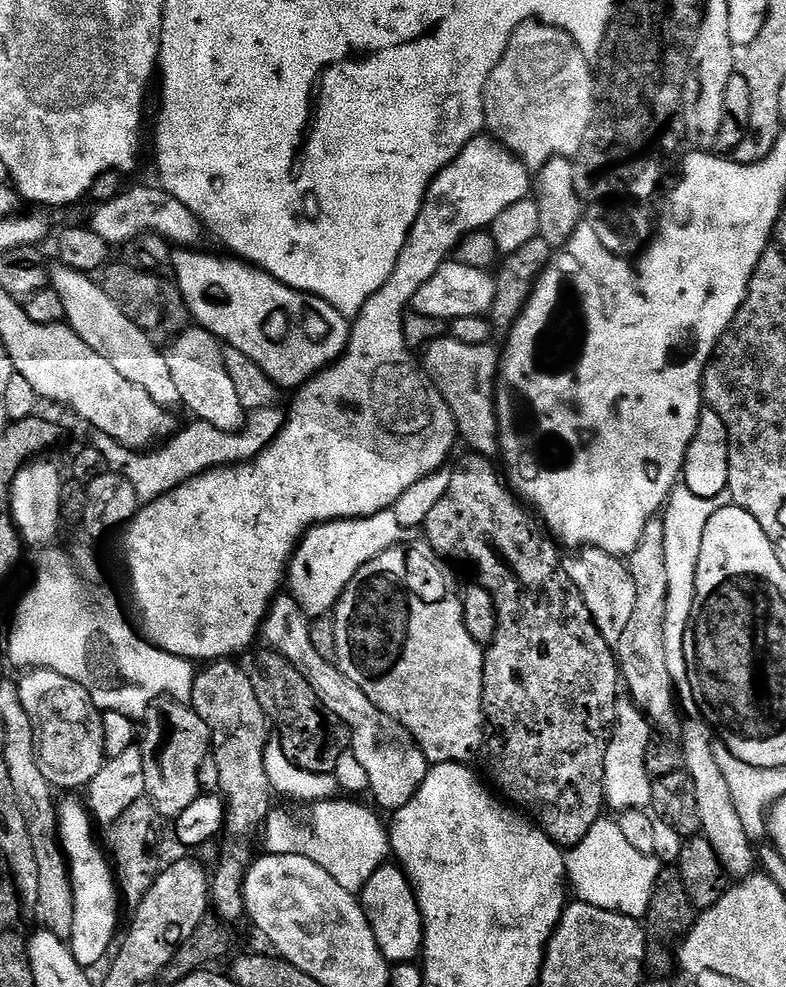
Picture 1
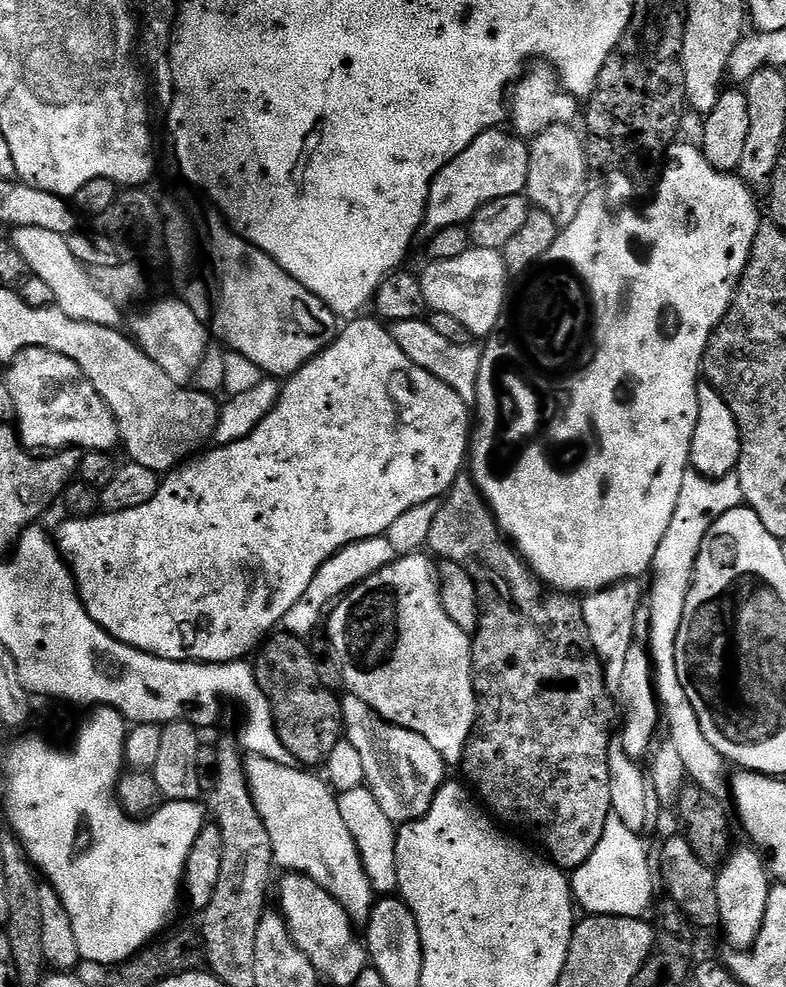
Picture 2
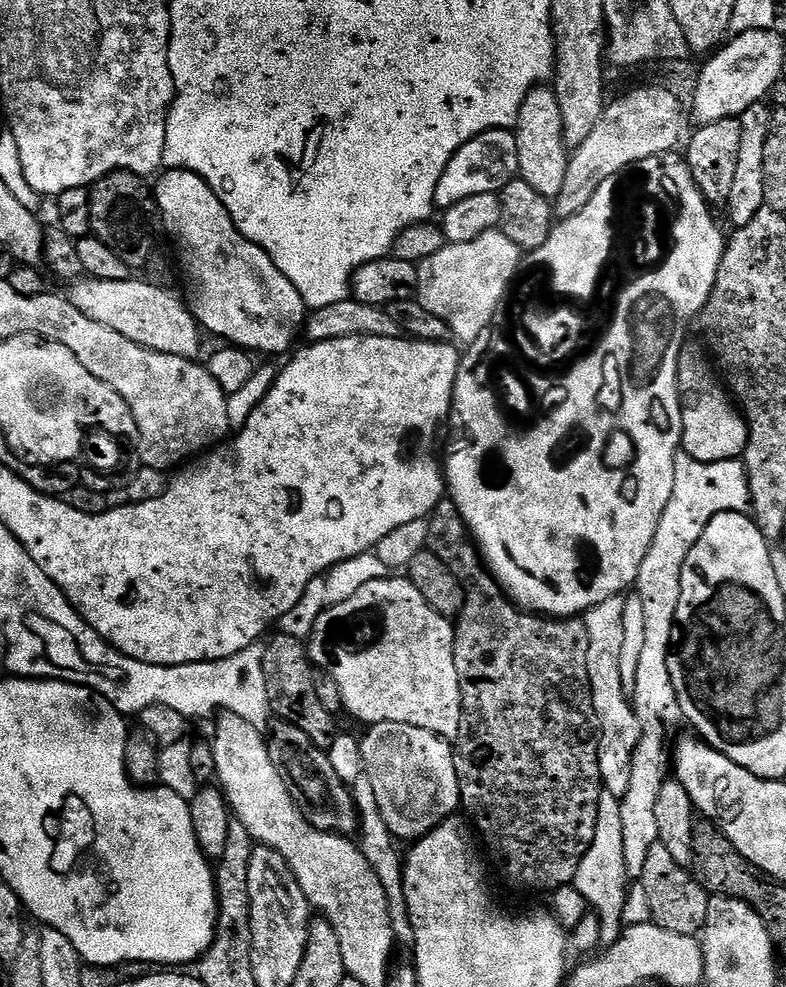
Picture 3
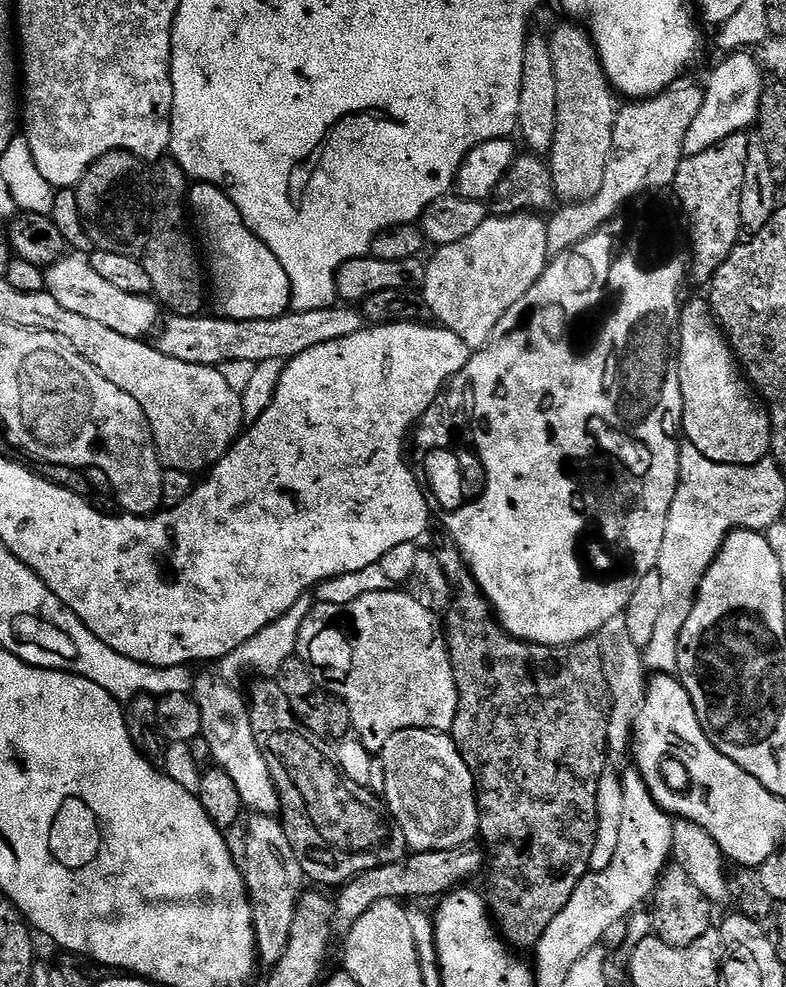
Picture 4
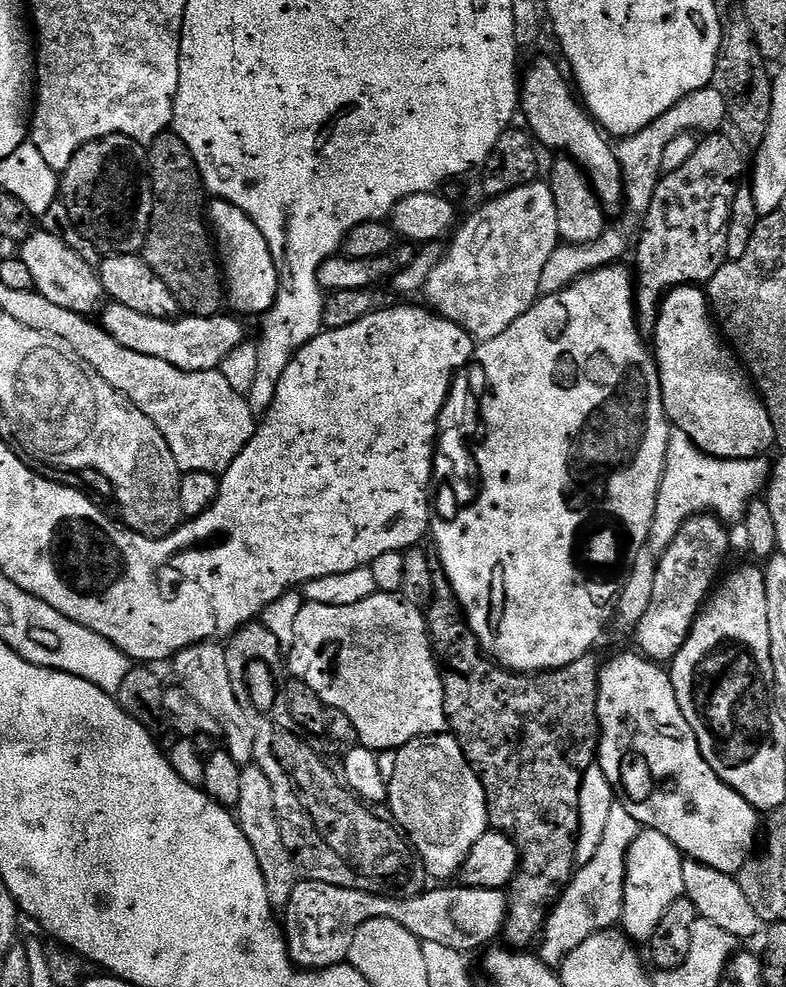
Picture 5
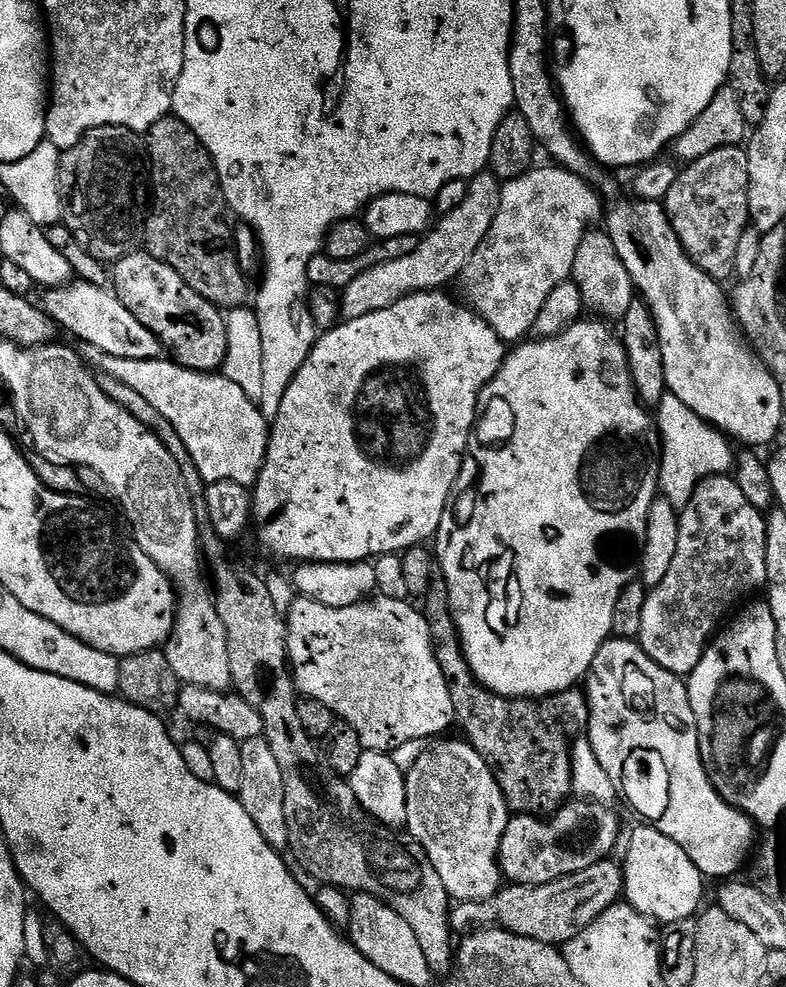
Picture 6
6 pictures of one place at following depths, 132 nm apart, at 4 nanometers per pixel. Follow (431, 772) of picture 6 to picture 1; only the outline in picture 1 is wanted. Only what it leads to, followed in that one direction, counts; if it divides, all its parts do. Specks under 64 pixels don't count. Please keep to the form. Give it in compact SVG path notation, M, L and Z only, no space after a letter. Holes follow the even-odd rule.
M281 594L272 601L268 616L264 620L262 640L273 652L282 654L292 665L299 668L300 673L310 682L314 694L322 698L326 710L330 710L344 724L348 725L350 733L350 750L362 762L369 778L367 791L372 794L384 808L395 810L406 806L410 798L422 786L429 770L428 759L424 752L416 745L416 740L390 714L378 710L366 694L346 674L342 674L339 667L331 659L328 660L316 649L312 641L312 628L309 617L298 606L298 602L291 594Z

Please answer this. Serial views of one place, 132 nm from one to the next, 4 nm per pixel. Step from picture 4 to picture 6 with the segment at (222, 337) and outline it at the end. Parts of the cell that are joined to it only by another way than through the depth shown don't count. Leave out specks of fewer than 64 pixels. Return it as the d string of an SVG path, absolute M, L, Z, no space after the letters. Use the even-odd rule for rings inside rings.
M73 279L61 288L49 288L43 293L42 307L49 318L61 329L77 336L80 344L98 346L107 356L134 358L135 360L159 360L162 356L160 340L122 302L115 291L107 287L90 286L90 282Z

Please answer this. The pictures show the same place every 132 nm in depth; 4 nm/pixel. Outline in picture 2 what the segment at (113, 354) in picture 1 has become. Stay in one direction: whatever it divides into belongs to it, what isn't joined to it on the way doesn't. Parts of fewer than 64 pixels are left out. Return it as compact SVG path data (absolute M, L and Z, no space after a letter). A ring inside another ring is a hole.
M22 226L11 229L10 239L18 254L22 254L22 259L26 261L29 273L42 278L42 282L50 286L50 291L54 294L54 305L62 310L62 314L78 322L90 322L107 328L121 327L121 309L114 302L110 302L110 298L103 296L94 286L94 282L90 282L88 269L70 251L67 235L42 230L41 227Z

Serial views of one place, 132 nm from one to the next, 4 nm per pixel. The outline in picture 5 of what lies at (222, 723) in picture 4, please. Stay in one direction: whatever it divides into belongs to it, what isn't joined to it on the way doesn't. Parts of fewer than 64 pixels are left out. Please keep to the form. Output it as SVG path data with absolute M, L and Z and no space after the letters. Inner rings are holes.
M205 642L203 644L191 644L186 650L182 650L174 658L176 664L176 676L179 686L186 690L186 694L206 714L210 714L216 720L221 729L228 731L227 752L237 760L241 766L253 763L256 755L256 730L252 727L249 713L238 702L238 694L234 694L234 682L230 682L230 669L226 666L225 645L220 642Z

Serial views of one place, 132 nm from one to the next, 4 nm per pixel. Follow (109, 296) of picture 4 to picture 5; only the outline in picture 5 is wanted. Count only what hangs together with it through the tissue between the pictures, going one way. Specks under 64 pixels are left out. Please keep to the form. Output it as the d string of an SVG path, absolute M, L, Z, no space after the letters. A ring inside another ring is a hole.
M36 230L19 245L19 248L18 259L26 262L30 274L34 277L34 289L42 294L42 298L81 314L92 314L96 307L101 307L100 300L103 301L105 295L97 269L87 264L68 245L67 239L54 232Z

